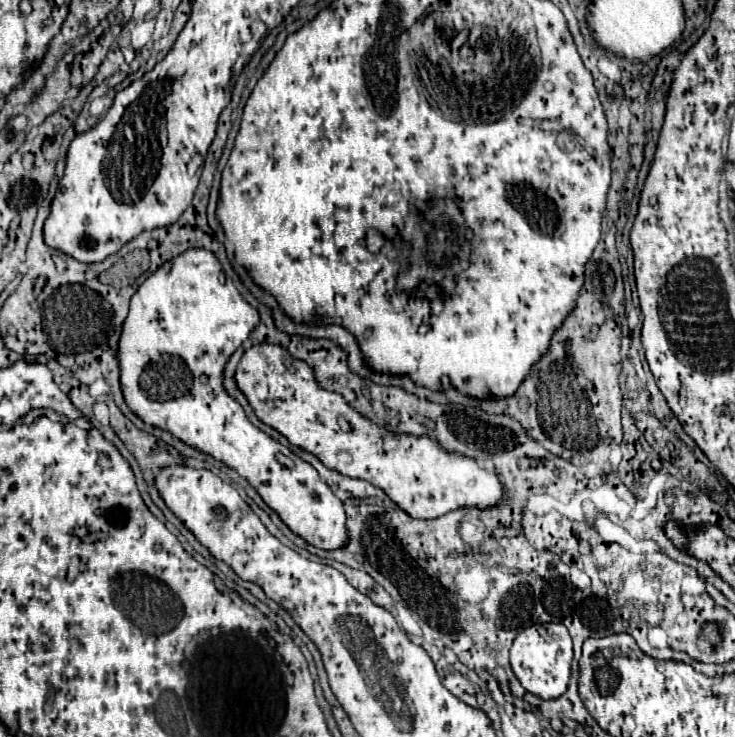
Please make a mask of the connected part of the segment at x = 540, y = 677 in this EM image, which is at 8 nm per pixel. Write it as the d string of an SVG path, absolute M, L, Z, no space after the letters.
M541 623L523 629L511 645L511 669L519 683L533 695L551 701L567 691L571 679L573 647L569 631L563 623Z

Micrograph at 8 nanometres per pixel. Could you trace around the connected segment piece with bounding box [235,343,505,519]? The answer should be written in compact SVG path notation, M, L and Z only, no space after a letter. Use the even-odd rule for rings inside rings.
M261 343L255 345L251 349L247 349L237 365L235 371L235 383L237 387L243 391L243 395L247 397L249 405L253 407L253 413L269 427L273 427L275 431L279 431L281 435L287 437L287 441L295 447L301 447L303 451L313 453L315 457L319 457L319 461L329 467L339 471L341 475L347 477L355 477L355 479L363 479L369 481L371 485L379 487L385 491L385 495L407 515L415 517L415 519L437 519L449 511L461 509L461 507L477 507L477 509L489 509L495 505L501 505L505 501L505 487L499 479L499 475L495 471L487 471L481 469L477 465L477 461L473 457L467 455L459 455L455 451L447 451L443 447L439 447L437 439L431 437L411 437L411 435L403 435L399 447L393 451L393 459L389 457L391 453L385 453L381 449L381 435L385 433L383 427L371 423L367 417L359 415L339 393L335 391L327 391L323 389L317 379L315 373L311 371L311 367L305 361L297 361L293 359L283 347L279 345L269 345L269 343ZM287 365L293 365L295 371L289 371ZM343 415L345 419L349 419L351 423L351 431L343 431L337 417Z

